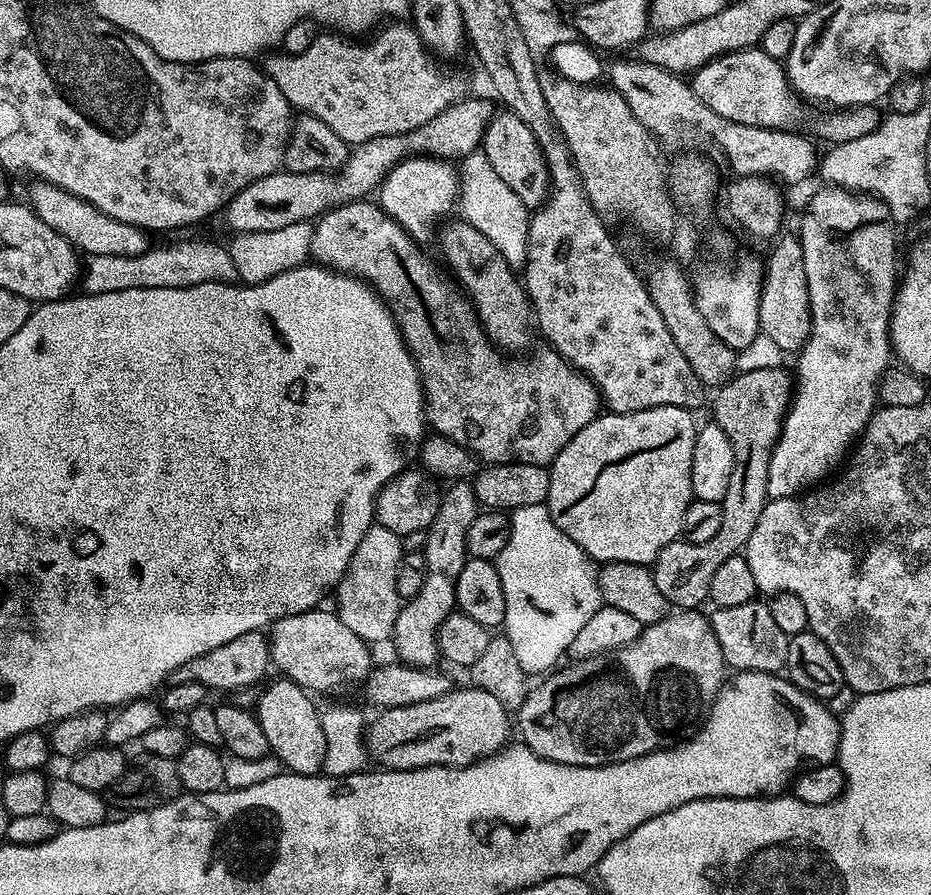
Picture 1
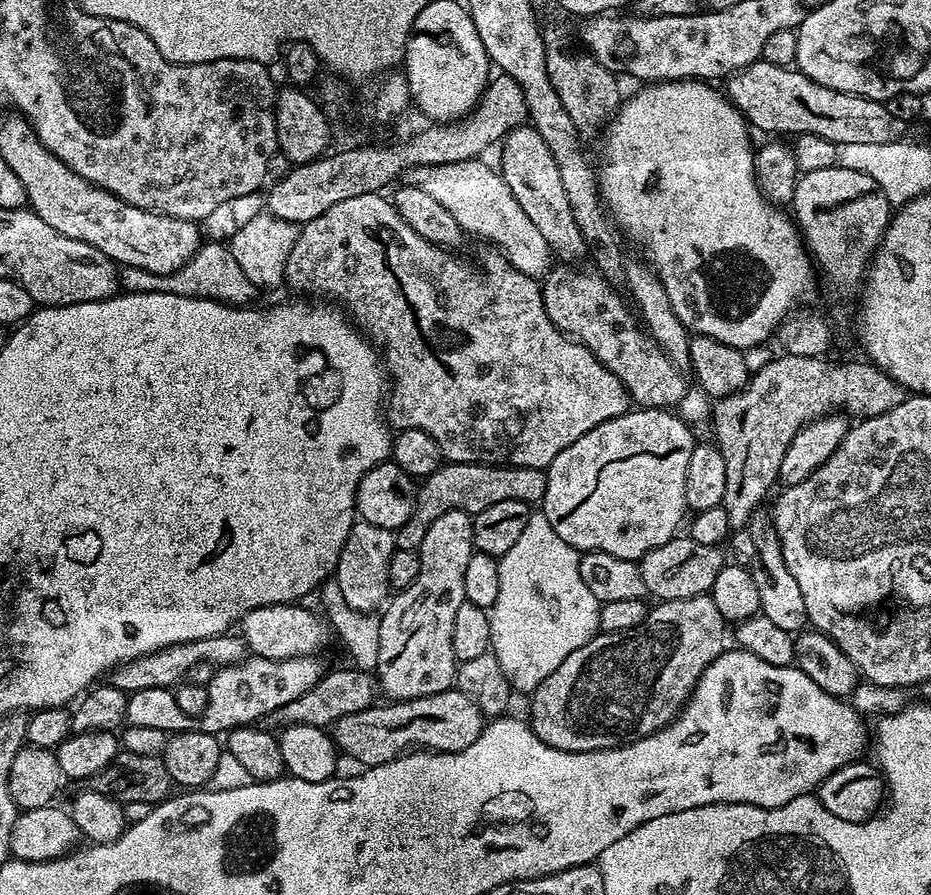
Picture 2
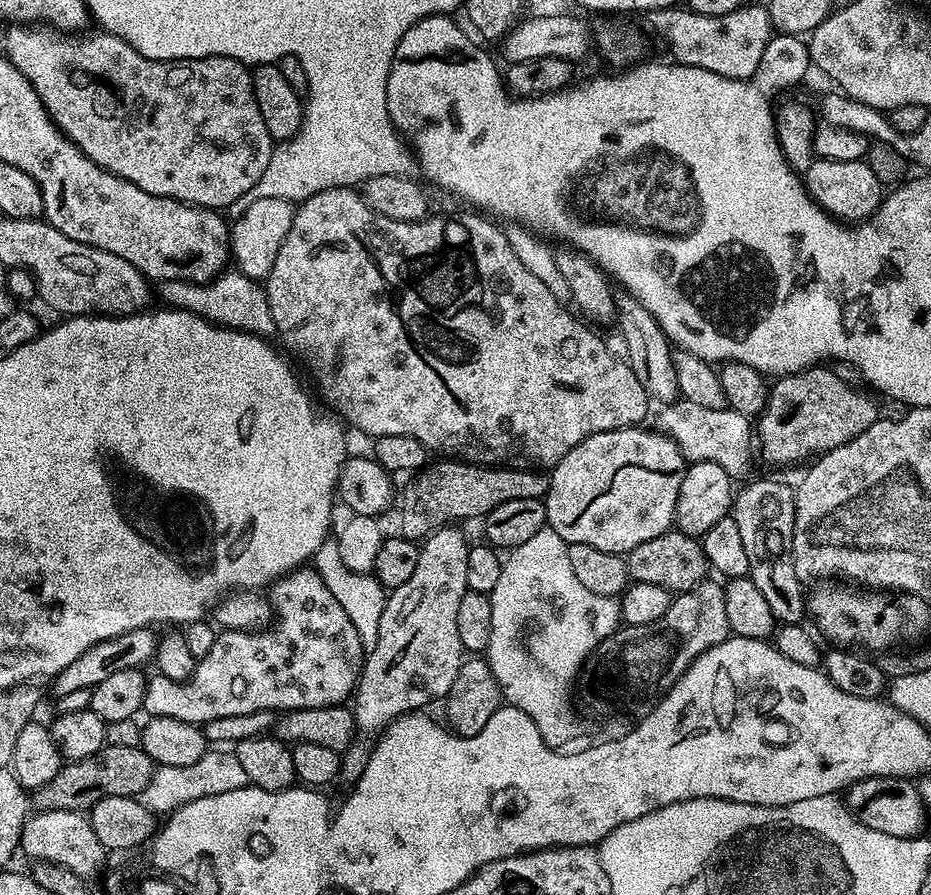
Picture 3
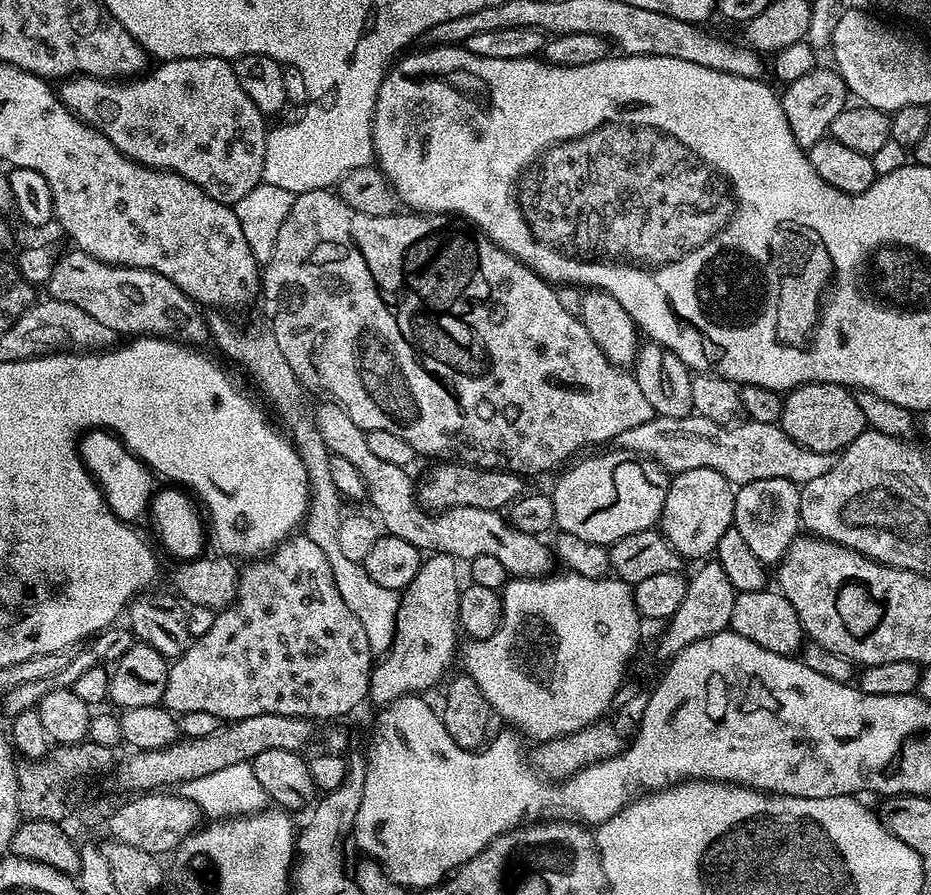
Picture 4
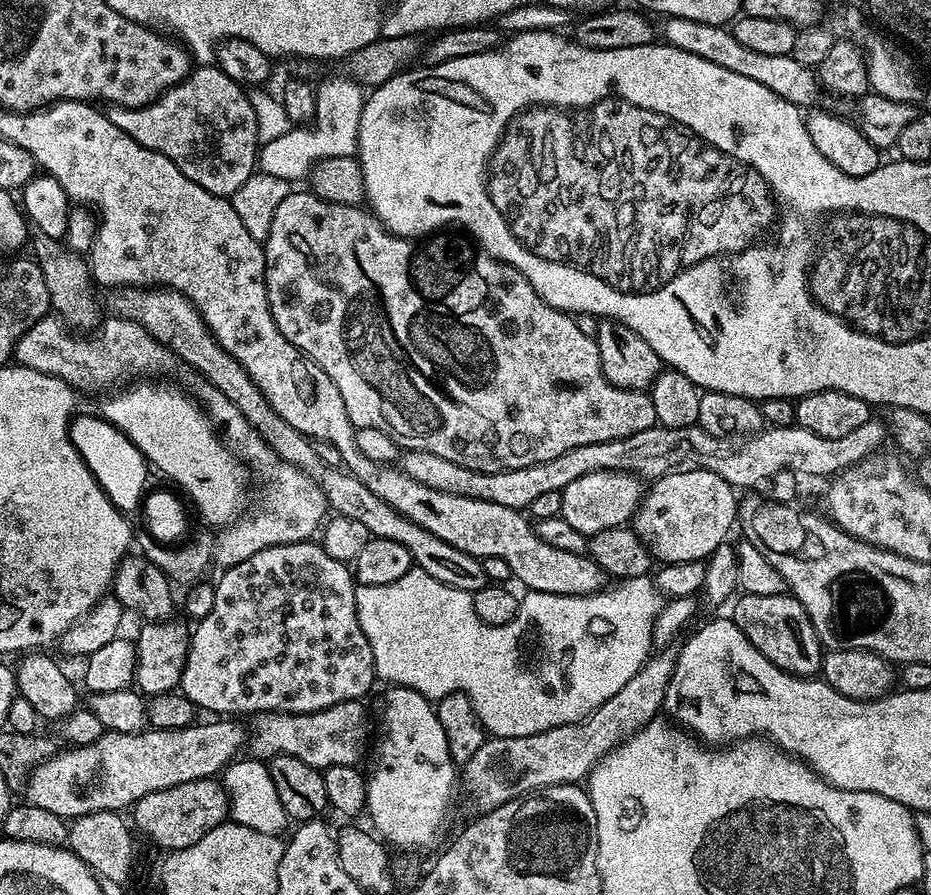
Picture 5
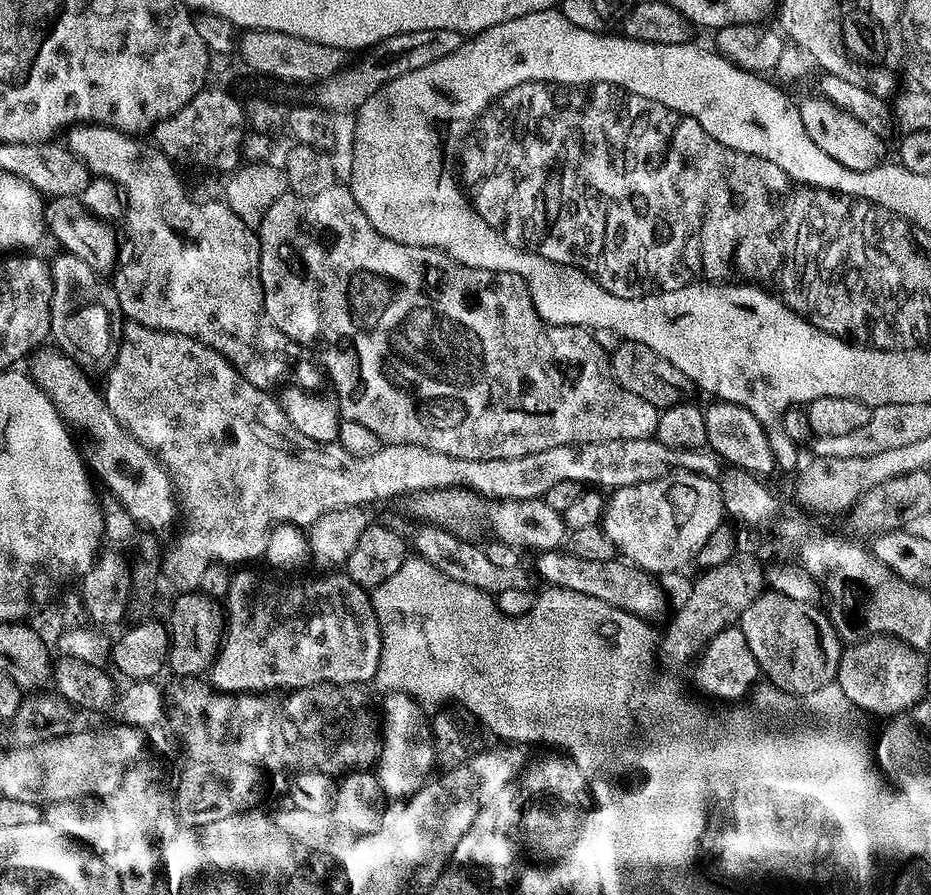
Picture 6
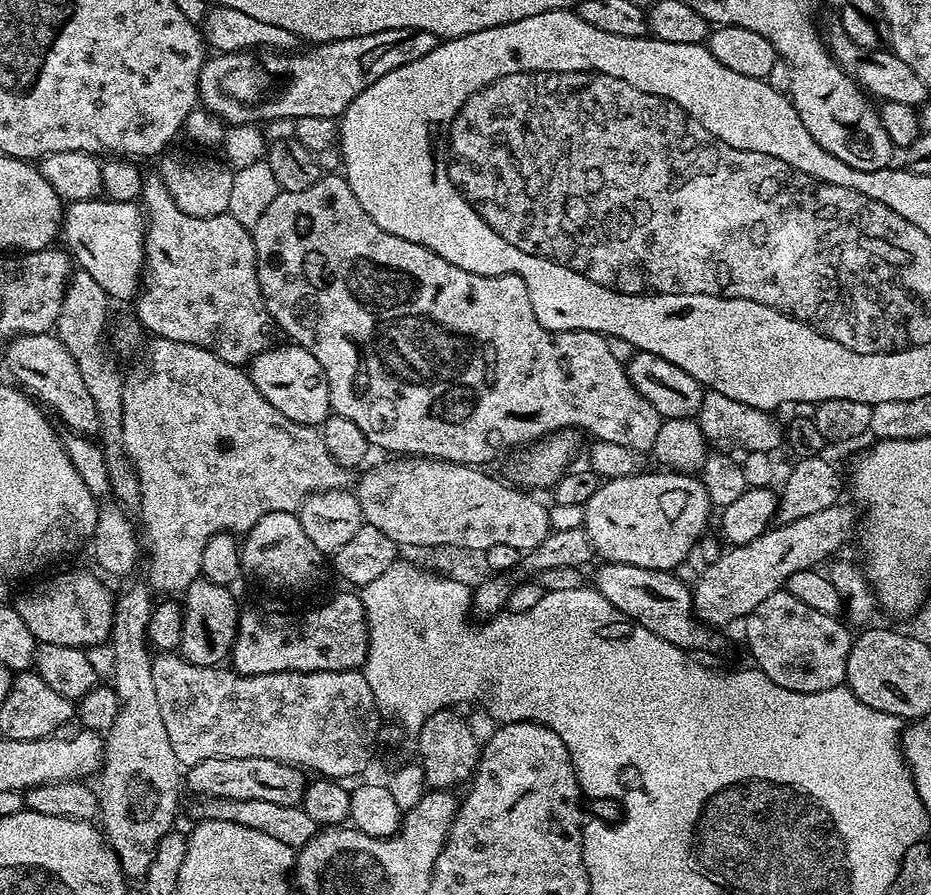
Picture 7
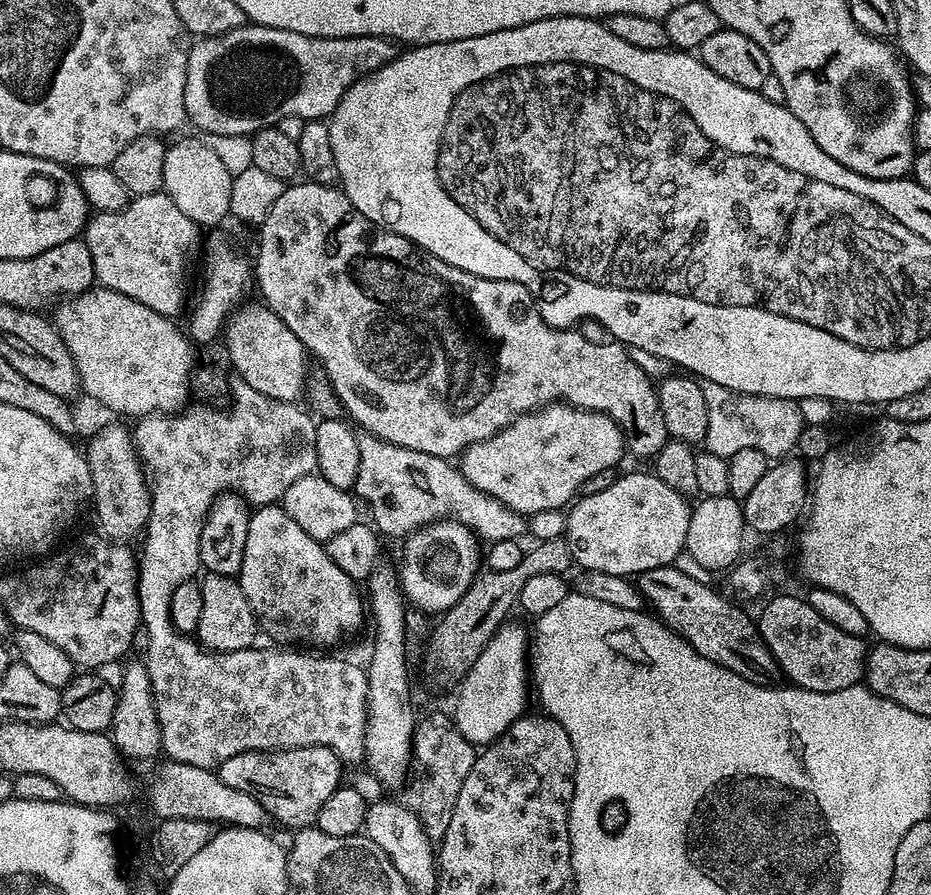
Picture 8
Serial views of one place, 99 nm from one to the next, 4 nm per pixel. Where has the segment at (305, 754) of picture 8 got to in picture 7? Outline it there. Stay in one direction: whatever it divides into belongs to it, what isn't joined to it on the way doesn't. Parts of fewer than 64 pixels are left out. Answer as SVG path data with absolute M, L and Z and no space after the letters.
M206 758L187 769L186 784L200 798L259 798L262 802L278 802L278 806L290 806L299 805L304 799L304 776L306 777L305 769L295 768L293 764L274 762L270 758Z

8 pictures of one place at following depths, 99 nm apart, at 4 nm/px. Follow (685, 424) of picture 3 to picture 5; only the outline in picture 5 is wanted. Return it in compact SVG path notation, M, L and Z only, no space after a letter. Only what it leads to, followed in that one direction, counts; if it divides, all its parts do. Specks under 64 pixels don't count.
M879 418L862 422L858 430L853 430L842 438L822 438L822 434L814 434L799 426L768 426L757 432L755 436L743 438L715 436L699 426L691 428L657 426L650 430L642 430L642 434L634 434L630 438L610 442L590 442L590 446L574 446L574 450L566 450L566 454L558 454L558 458L550 458L550 462L522 466L522 470L479 472L470 470L466 466L458 466L454 462L446 462L446 458L438 458L438 454L408 450L402 456L402 471L410 478L414 478L414 482L422 486L430 486L434 490L442 490L446 494L458 494L466 498L494 502L498 506L528 510L531 509L534 498L551 492L561 493L566 486L570 486L570 482L582 478L582 474L595 472L627 472L651 482L660 480L666 474L710 470L710 474L718 474L718 478L722 478L737 490L755 489L755 484L760 484L763 480L771 481L779 471L792 471L800 478L804 476L832 478L862 462L867 456L879 453L883 449L880 447L883 446L884 439L887 441L889 436L885 421Z

